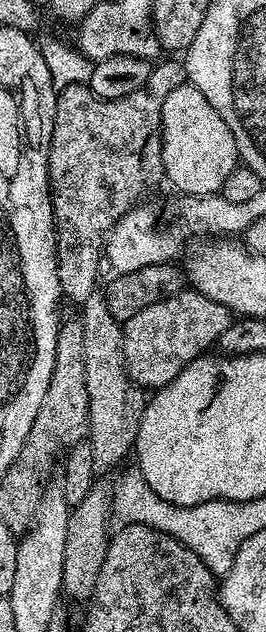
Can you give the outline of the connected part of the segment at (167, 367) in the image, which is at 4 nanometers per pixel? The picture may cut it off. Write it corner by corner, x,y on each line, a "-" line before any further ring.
183,290
172,298
164,298
164,302
144,306
140,314
132,314
132,318
122,324
126,373
143,390
162,388
193,360
209,353
217,345
220,334
228,330
230,323
230,309
193,290

